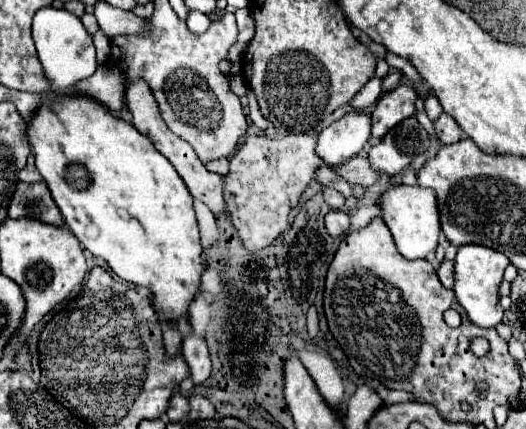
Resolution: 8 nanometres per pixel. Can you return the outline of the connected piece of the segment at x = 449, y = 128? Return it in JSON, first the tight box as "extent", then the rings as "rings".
{"extent":[434,114,462,144],"rings":[[[440,114],[440,118],[434,122],[434,128],[436,128],[442,144],[454,144],[454,142],[460,140],[462,130],[460,130],[458,122],[448,114]]]}

